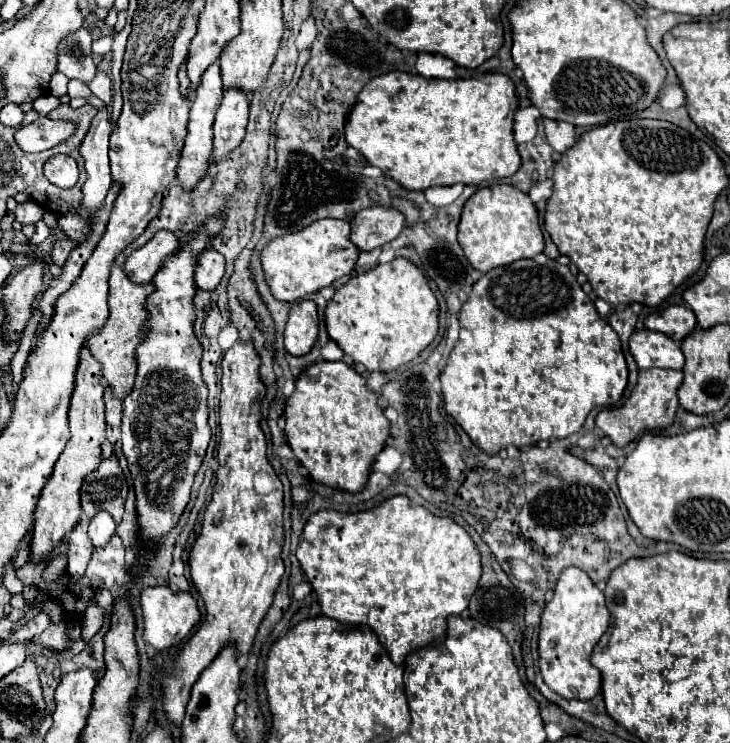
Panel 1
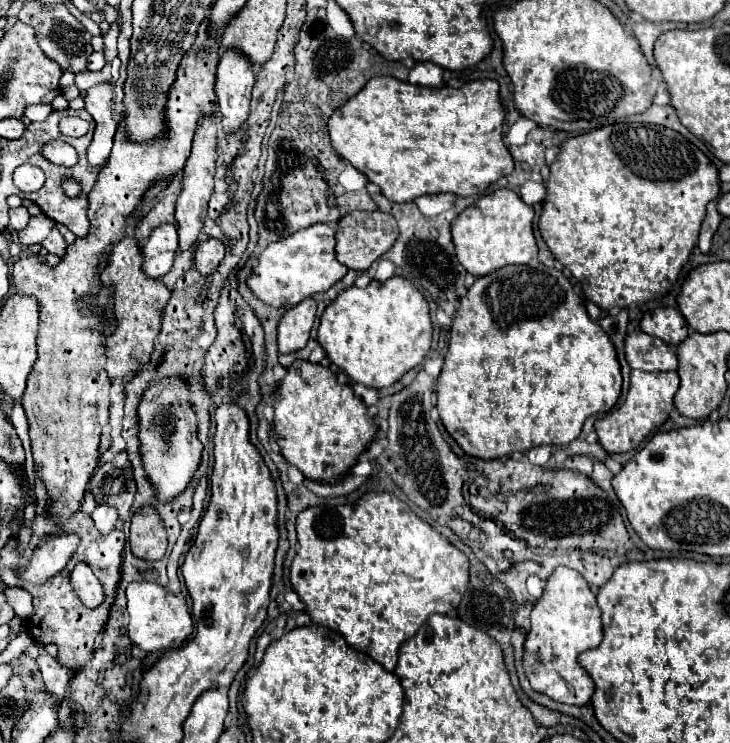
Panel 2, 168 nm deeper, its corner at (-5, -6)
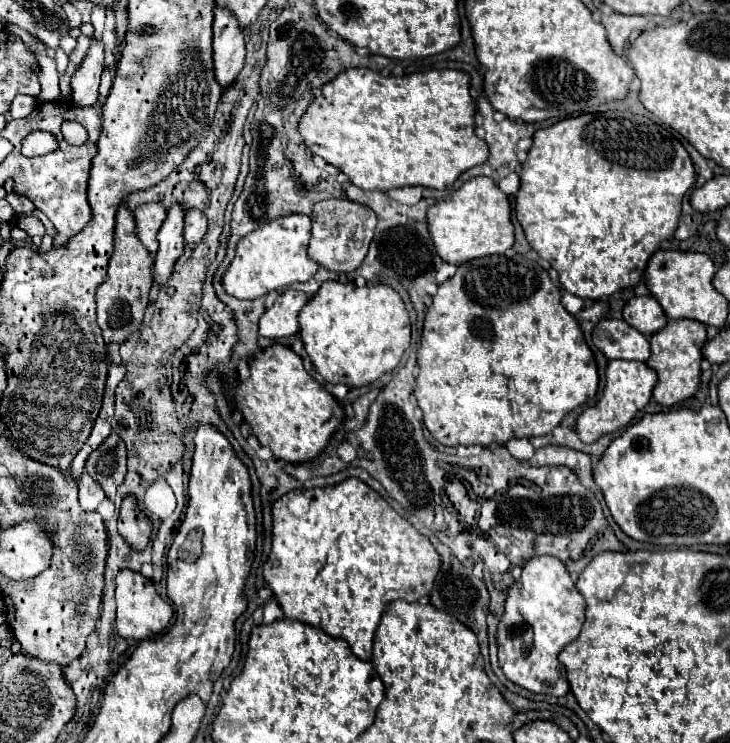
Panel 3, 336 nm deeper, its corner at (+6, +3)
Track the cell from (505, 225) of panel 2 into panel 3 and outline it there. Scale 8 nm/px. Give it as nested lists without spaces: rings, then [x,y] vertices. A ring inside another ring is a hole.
[[[474,177],[428,209],[428,229],[440,257],[446,263],[462,265],[476,257],[500,255],[514,245],[514,225],[510,213],[508,195],[502,193],[490,177]]]

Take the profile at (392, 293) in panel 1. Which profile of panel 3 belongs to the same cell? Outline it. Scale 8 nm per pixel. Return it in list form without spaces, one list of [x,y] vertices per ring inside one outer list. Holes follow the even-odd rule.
[[[324,281],[298,315],[300,339],[316,371],[328,383],[362,387],[390,373],[410,347],[412,325],[400,293],[384,283],[358,287],[354,281]]]

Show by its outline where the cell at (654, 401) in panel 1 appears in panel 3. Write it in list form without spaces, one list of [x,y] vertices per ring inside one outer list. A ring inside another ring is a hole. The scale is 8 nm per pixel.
[[[622,359],[610,361],[606,369],[606,389],[602,393],[602,399],[594,407],[584,409],[576,421],[578,437],[584,443],[594,443],[608,433],[626,429],[628,423],[634,419],[634,415],[640,409],[644,409],[652,399],[652,391],[656,383],[658,383],[656,371],[652,371],[652,367],[648,367],[642,361],[622,361]]]

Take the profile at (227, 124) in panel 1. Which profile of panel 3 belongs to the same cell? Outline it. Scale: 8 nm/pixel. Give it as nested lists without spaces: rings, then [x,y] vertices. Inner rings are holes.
[[[214,9],[214,75],[222,89],[230,87],[244,67],[244,35],[228,9]]]

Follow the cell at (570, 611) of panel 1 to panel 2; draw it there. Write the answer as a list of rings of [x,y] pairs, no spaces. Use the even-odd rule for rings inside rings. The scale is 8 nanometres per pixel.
[[[559,566],[547,578],[541,598],[533,604],[531,626],[523,644],[523,672],[535,692],[563,704],[583,706],[593,696],[593,680],[579,666],[577,656],[589,648],[597,648],[603,638],[601,612],[595,594],[579,572]]]

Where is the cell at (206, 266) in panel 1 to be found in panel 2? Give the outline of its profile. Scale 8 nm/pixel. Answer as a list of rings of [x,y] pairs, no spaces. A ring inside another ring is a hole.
[[[203,238],[195,248],[195,268],[205,276],[209,276],[211,272],[215,272],[223,256],[225,256],[225,246],[221,240]]]

